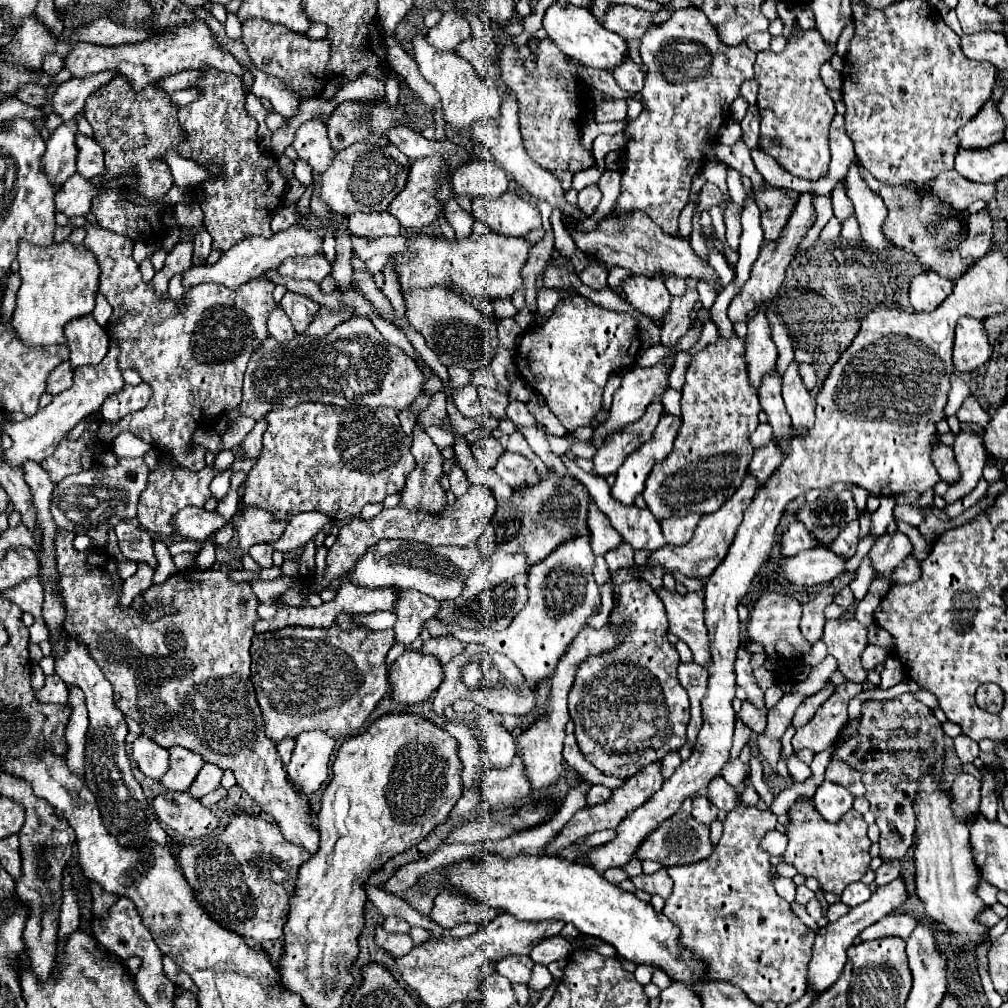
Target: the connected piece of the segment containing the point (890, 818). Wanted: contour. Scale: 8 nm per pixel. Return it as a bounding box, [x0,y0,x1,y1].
[833,693,945,861]

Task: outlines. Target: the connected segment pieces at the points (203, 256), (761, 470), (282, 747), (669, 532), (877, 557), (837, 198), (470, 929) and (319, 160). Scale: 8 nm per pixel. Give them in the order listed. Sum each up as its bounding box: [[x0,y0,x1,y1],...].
[[193,229,211,265],[749,439,783,483],[277,737,295,765],[661,513,699,545],[869,531,911,575],[831,181,853,223],[449,923,477,938],[293,121,333,173]]

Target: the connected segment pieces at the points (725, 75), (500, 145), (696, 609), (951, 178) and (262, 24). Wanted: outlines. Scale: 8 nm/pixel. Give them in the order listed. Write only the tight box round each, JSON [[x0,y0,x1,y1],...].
[[615,7,755,235],[471,95,581,219],[655,587,711,667],[929,169,995,211],[241,19,331,99]]

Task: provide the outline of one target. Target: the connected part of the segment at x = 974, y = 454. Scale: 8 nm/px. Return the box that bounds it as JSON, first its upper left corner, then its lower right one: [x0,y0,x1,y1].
[943,429,987,505]

